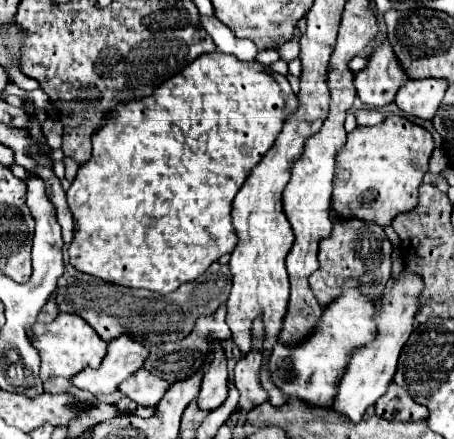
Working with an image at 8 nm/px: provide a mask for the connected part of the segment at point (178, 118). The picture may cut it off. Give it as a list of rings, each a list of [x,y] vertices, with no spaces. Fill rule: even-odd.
[[[219,51],[197,57],[181,73],[177,73],[171,79],[167,79],[165,83],[161,83],[153,91],[153,95],[143,97],[139,101],[133,99],[133,101],[119,103],[115,113],[105,121],[105,125],[101,125],[91,136],[91,158],[83,165],[79,165],[77,177],[71,181],[71,187],[67,191],[67,201],[69,201],[69,209],[73,213],[73,223],[75,223],[75,235],[69,245],[71,265],[81,273],[89,273],[89,275],[99,277],[109,283],[117,283],[117,285],[125,285],[125,287],[141,287],[141,289],[157,291],[163,295],[175,291],[181,283],[185,283],[189,279],[197,279],[213,261],[217,261],[221,255],[231,253],[235,249],[237,235],[231,225],[233,197],[241,189],[249,171],[263,159],[263,155],[275,143],[285,117],[291,115],[295,111],[295,107],[297,107],[297,97],[293,95],[285,77],[275,75],[273,71],[269,71],[269,67],[265,67],[261,63],[241,63],[239,59],[233,59],[233,55],[225,55]]]

